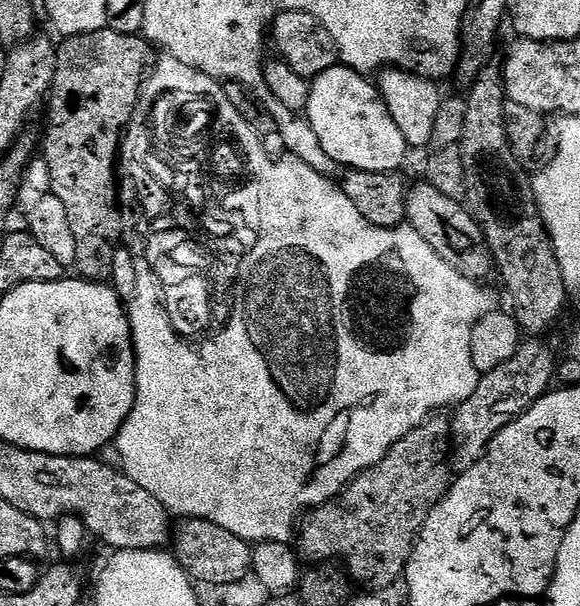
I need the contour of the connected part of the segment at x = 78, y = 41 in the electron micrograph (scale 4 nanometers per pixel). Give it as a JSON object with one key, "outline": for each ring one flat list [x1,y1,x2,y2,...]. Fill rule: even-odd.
{"outline":[[107,28,89,34,73,34,59,43,52,89,46,98,48,127,44,130,44,162,48,165,50,193,66,204,70,229,76,241,74,270,90,282,111,279,114,252,122,242,122,211,118,205,118,151,122,135,129,129,136,114,140,89,154,66,154,47,140,34,123,34]]}

